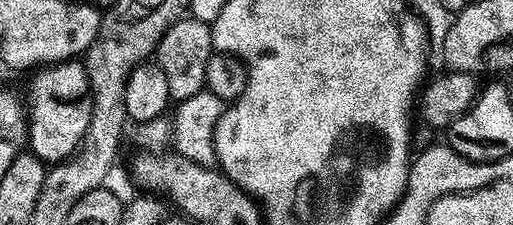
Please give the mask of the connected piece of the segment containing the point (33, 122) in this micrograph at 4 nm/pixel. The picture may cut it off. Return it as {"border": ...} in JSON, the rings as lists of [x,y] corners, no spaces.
{"border":[[[76,59],[61,61],[33,72],[31,77],[26,113],[27,144],[32,154],[45,163],[65,161],[79,149],[92,114],[92,94],[88,92],[84,66]]]}

